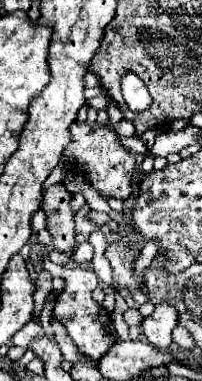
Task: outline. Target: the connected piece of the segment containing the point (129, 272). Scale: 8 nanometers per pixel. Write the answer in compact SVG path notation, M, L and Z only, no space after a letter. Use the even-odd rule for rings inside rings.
M120 238L118 242L110 244L104 252L108 258L112 270L114 270L114 282L122 288L140 288L140 278L134 274L134 264L140 256L140 250L134 248L132 242L126 238Z

